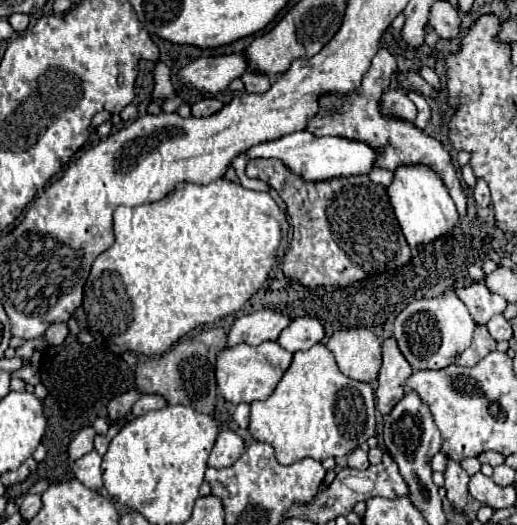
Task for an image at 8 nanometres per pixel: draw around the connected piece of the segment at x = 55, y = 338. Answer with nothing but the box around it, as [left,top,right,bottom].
[44,322,69,345]

